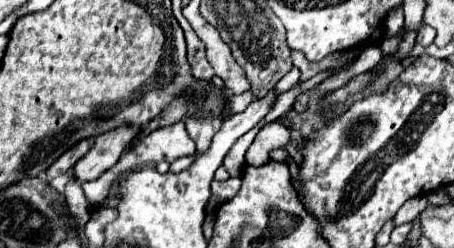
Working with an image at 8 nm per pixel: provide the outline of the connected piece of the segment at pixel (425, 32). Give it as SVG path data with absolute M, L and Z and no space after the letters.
M422 26L416 36L416 42L422 46L430 46L434 42L434 38L436 38L436 30L432 26Z

